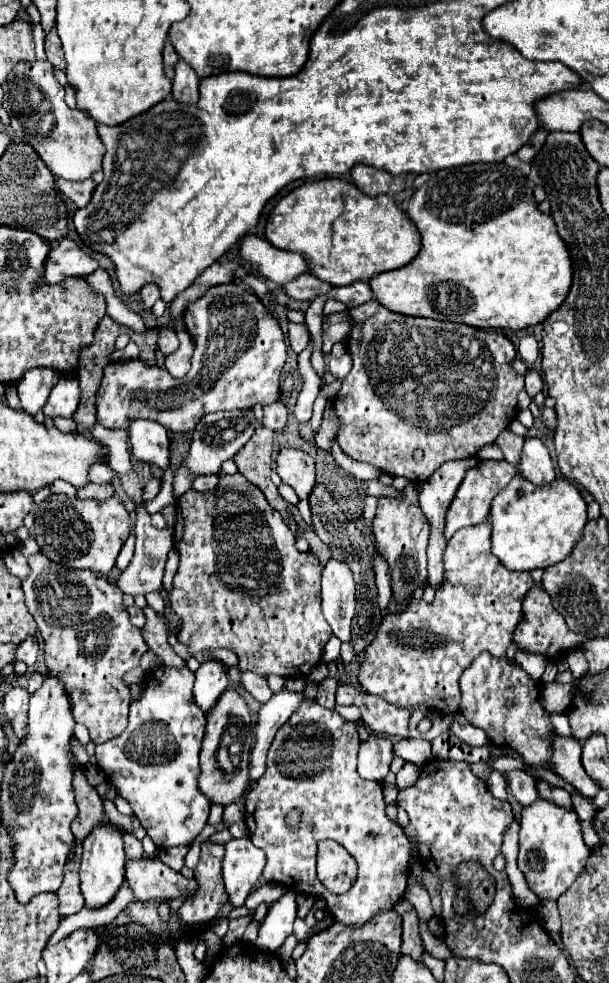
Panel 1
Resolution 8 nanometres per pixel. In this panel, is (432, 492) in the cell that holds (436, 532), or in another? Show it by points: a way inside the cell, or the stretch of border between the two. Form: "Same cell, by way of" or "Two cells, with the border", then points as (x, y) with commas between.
Same cell, by way of (435, 512)

